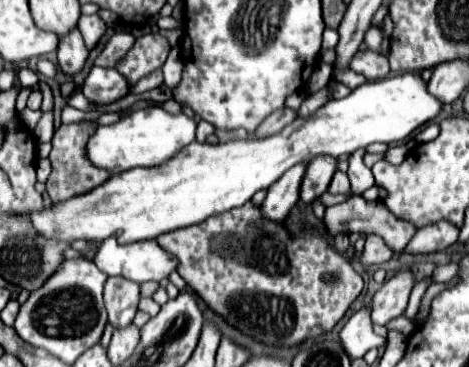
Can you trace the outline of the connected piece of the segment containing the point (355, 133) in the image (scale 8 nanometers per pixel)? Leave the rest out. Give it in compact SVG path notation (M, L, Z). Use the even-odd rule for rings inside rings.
M413 72L395 74L377 82L365 82L363 86L355 88L349 96L341 100L331 100L325 106L321 106L313 116L305 120L295 120L289 126L285 126L279 134L269 138L245 138L245 140L231 140L225 144L199 144L191 142L189 146L183 146L181 152L177 152L169 162L163 162L161 166L149 166L149 168L133 168L121 174L113 174L107 182L101 186L77 194L73 198L67 198L59 204L51 204L49 208L43 208L35 214L29 214L33 228L51 240L61 242L73 242L73 240L87 240L101 244L105 238L115 236L121 244L131 244L139 240L153 240L159 234L165 234L169 230L193 226L197 222L207 220L209 216L227 212L235 206L243 206L251 196L261 190L269 188L273 182L277 182L291 166L297 162L309 162L319 154L329 156L343 156L349 152L355 152L357 148L367 148L373 142L399 142L407 138L415 128L431 122L439 112L443 104L433 98L427 90L427 82Z

